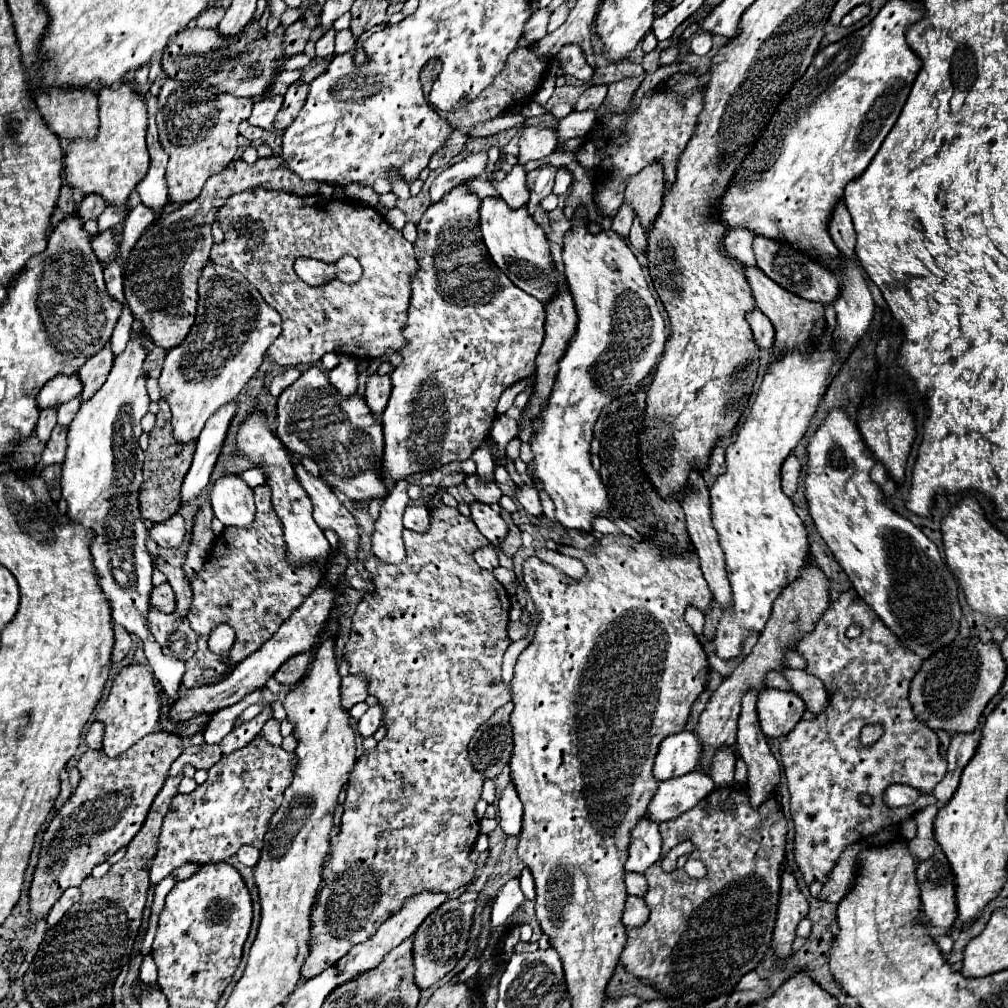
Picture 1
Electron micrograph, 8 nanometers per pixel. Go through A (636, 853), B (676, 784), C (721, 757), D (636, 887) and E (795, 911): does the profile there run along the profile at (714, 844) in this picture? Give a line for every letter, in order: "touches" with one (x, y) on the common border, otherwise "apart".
A: touches (661, 849)
B: touches (689, 809)
C: touches (724, 787)
D: touches (647, 884)
E: touches (777, 904)

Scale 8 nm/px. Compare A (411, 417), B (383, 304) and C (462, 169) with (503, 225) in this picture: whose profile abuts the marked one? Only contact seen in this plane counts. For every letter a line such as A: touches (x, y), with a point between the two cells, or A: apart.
A: touches (498, 266)
B: apart
C: apart

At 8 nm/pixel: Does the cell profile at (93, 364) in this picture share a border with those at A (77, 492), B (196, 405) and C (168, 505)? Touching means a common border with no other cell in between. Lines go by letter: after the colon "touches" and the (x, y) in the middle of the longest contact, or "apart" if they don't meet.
A: touches (102, 384)
B: apart
C: apart

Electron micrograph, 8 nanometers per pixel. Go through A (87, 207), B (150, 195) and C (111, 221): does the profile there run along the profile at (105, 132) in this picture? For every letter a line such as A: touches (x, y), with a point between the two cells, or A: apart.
A: touches (99, 196)
B: touches (145, 143)
C: touches (116, 207)

